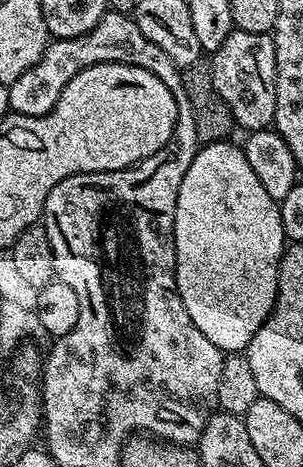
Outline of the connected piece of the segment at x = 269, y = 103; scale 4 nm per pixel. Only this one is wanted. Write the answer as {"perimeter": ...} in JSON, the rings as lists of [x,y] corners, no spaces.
{"perimeter":[[[232,30],[228,39],[220,43],[220,47],[209,58],[212,71],[212,83],[224,99],[224,103],[232,111],[235,126],[239,130],[253,131],[255,129],[269,129],[273,126],[276,115],[276,47],[274,38],[269,33],[257,33],[256,31]]]}

